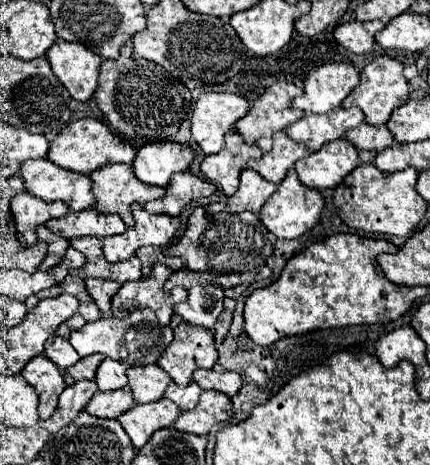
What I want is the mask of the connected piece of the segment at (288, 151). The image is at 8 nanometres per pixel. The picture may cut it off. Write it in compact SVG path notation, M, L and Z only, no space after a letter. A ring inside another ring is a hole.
M277 131L273 137L273 149L269 153L263 153L263 157L253 159L249 167L267 181L281 183L285 173L295 165L295 161L307 155L309 151L303 147L303 143L295 143L285 131Z

